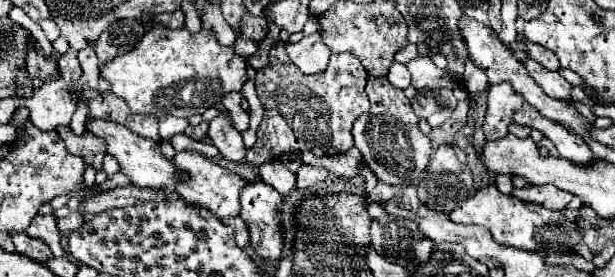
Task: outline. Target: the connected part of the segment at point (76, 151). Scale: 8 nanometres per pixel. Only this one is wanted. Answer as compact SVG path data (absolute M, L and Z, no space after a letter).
M59 127L59 135L63 137L67 151L73 155L81 155L95 171L103 169L103 157L105 157L105 143L103 139L95 137L93 133L83 133L77 137L69 127Z

